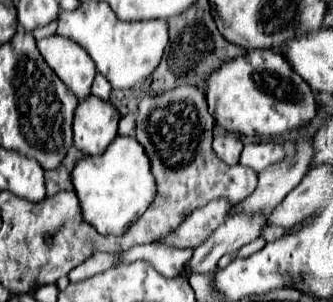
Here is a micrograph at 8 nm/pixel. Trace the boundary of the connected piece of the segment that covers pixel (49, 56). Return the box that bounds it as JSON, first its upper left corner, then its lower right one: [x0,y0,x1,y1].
[37,35,97,101]

